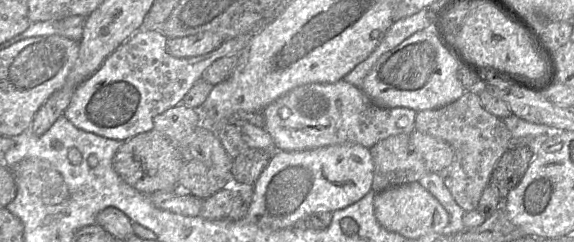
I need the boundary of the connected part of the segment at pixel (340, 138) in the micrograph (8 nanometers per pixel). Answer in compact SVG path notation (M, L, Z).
M344 79L335 83L312 83L294 88L261 111L264 129L271 135L276 150L303 151L337 144L359 144L368 149L379 141L415 130L416 111L410 108L381 108L359 87Z

